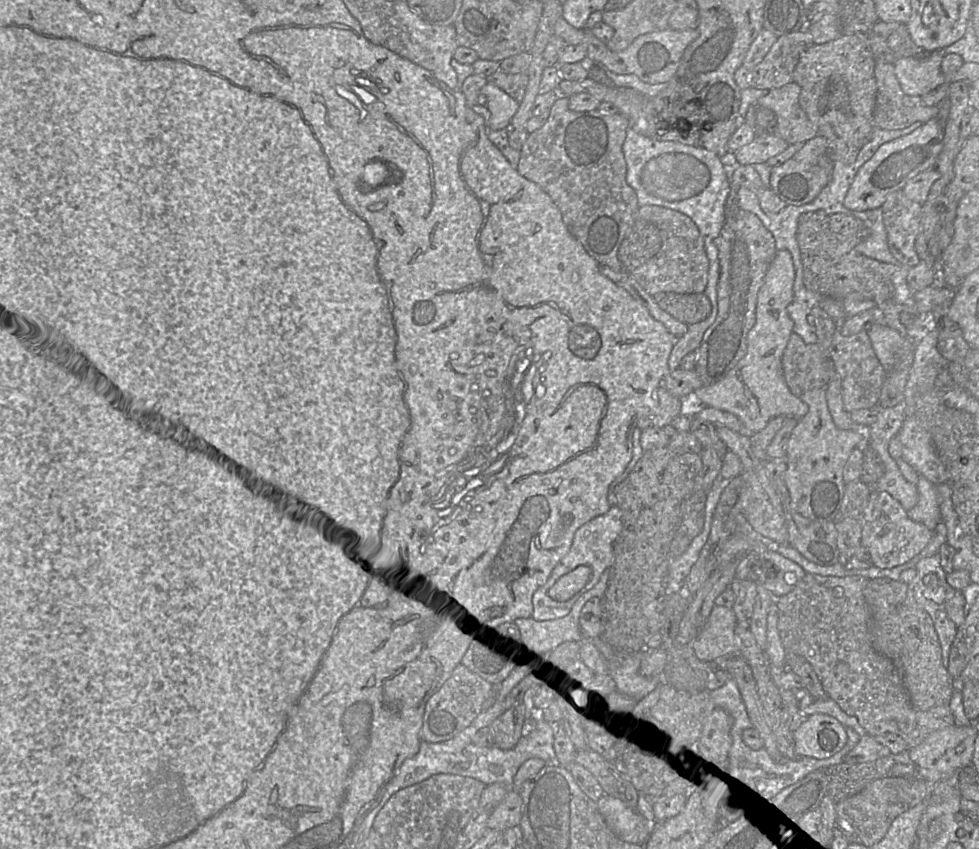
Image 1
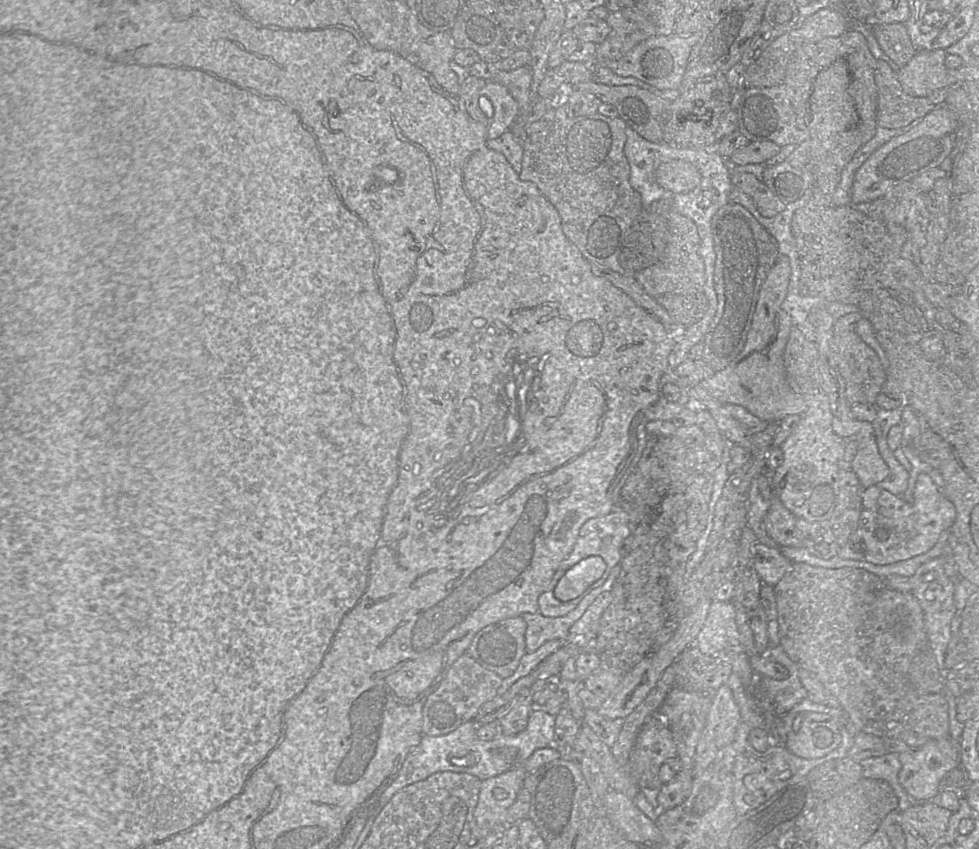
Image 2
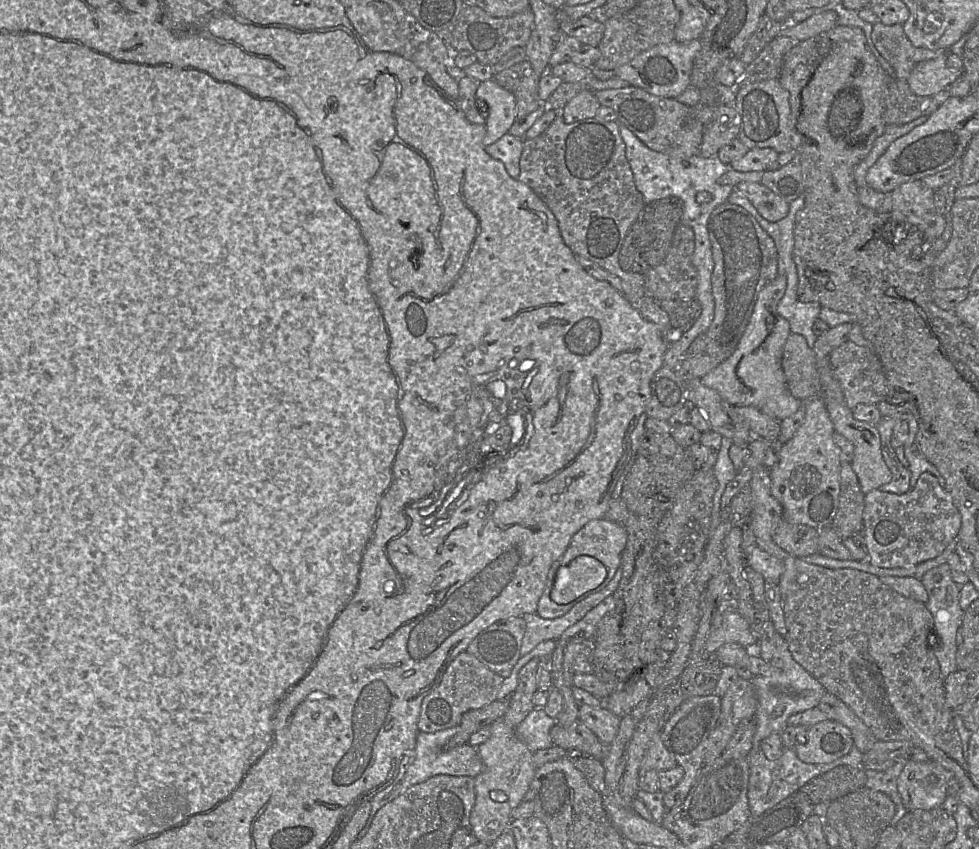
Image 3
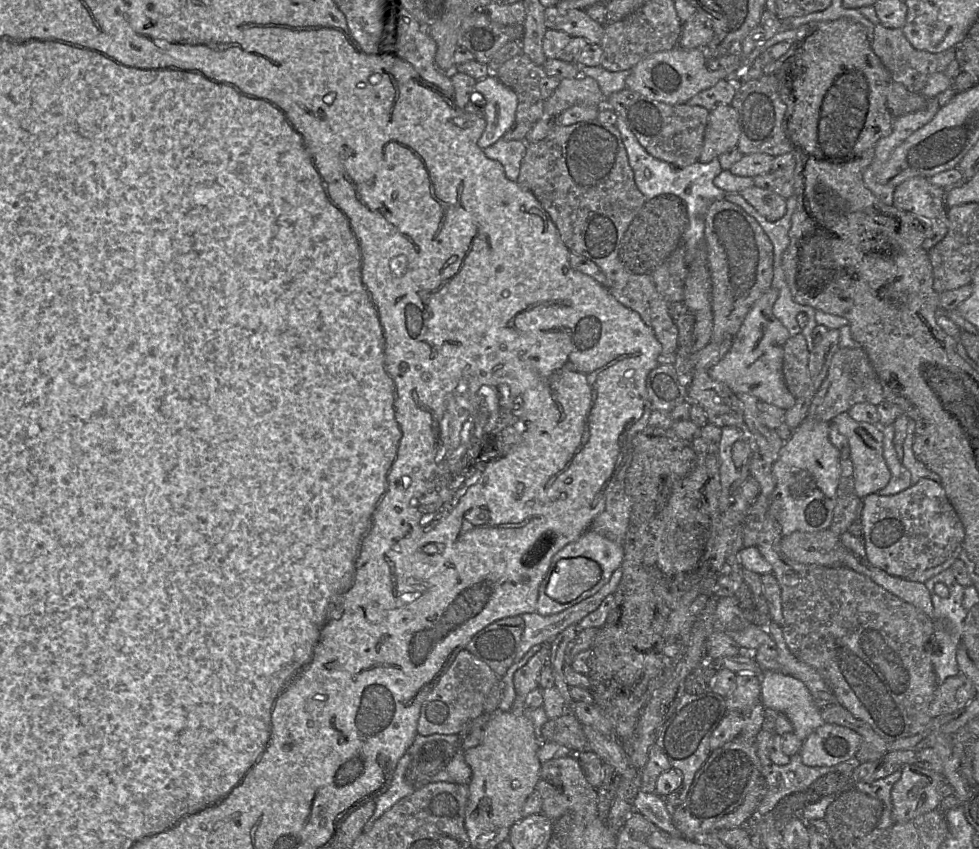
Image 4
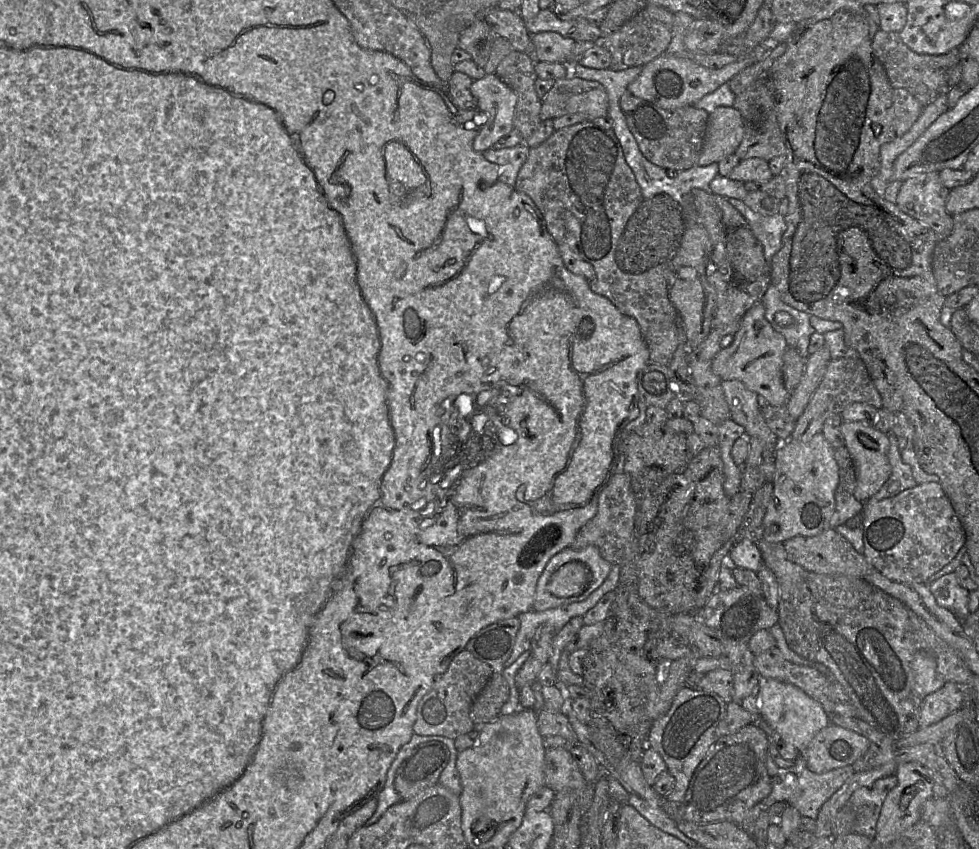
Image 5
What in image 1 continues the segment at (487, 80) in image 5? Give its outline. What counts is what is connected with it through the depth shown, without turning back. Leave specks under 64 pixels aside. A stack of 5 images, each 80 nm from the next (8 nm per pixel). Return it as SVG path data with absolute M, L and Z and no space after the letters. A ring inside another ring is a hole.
M488 81L481 88L480 93L486 97L487 101L484 105L490 111L488 131L505 129L520 104L498 86Z

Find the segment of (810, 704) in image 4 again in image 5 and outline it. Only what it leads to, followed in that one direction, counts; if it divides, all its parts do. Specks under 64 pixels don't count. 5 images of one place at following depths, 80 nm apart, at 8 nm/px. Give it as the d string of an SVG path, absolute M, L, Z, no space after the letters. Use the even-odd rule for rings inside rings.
M760 678L759 701L761 720L772 727L782 741L792 744L800 753L807 748L820 730L830 724L830 715L822 705L800 688L789 683Z

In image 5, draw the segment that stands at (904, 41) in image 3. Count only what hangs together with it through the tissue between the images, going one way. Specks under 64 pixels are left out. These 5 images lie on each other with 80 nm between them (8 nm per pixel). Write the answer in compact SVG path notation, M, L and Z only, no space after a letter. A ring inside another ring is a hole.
M878 29L871 39L871 45L875 56L884 67L892 87L906 89L923 107L933 102L939 95L947 93L949 73L961 61L958 47L941 55L915 53L904 44L899 32Z

